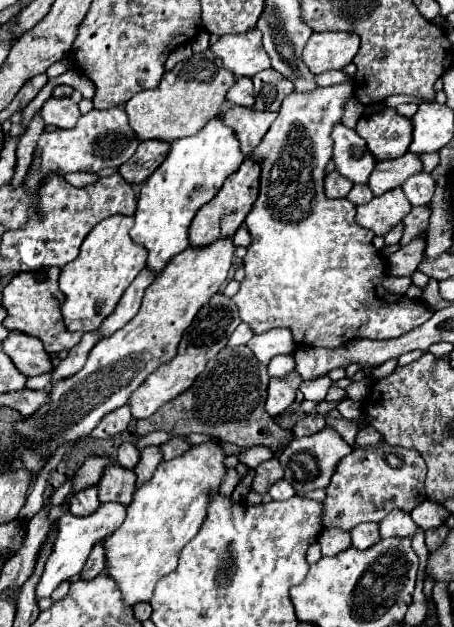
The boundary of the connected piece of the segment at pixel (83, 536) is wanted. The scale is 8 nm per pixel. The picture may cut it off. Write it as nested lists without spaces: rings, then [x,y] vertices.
[[[107,502],[107,504],[101,504],[93,514],[89,516],[83,516],[83,518],[77,518],[73,516],[68,509],[63,508],[62,505],[53,506],[50,509],[48,518],[50,521],[57,522],[58,534],[57,542],[53,544],[53,554],[49,556],[47,564],[45,564],[45,572],[37,584],[37,600],[39,598],[45,598],[45,596],[51,596],[51,592],[57,588],[59,582],[63,580],[69,580],[71,576],[79,574],[91,554],[91,548],[105,540],[107,536],[111,536],[125,520],[125,514],[127,514],[127,506],[121,504],[121,502]]]

